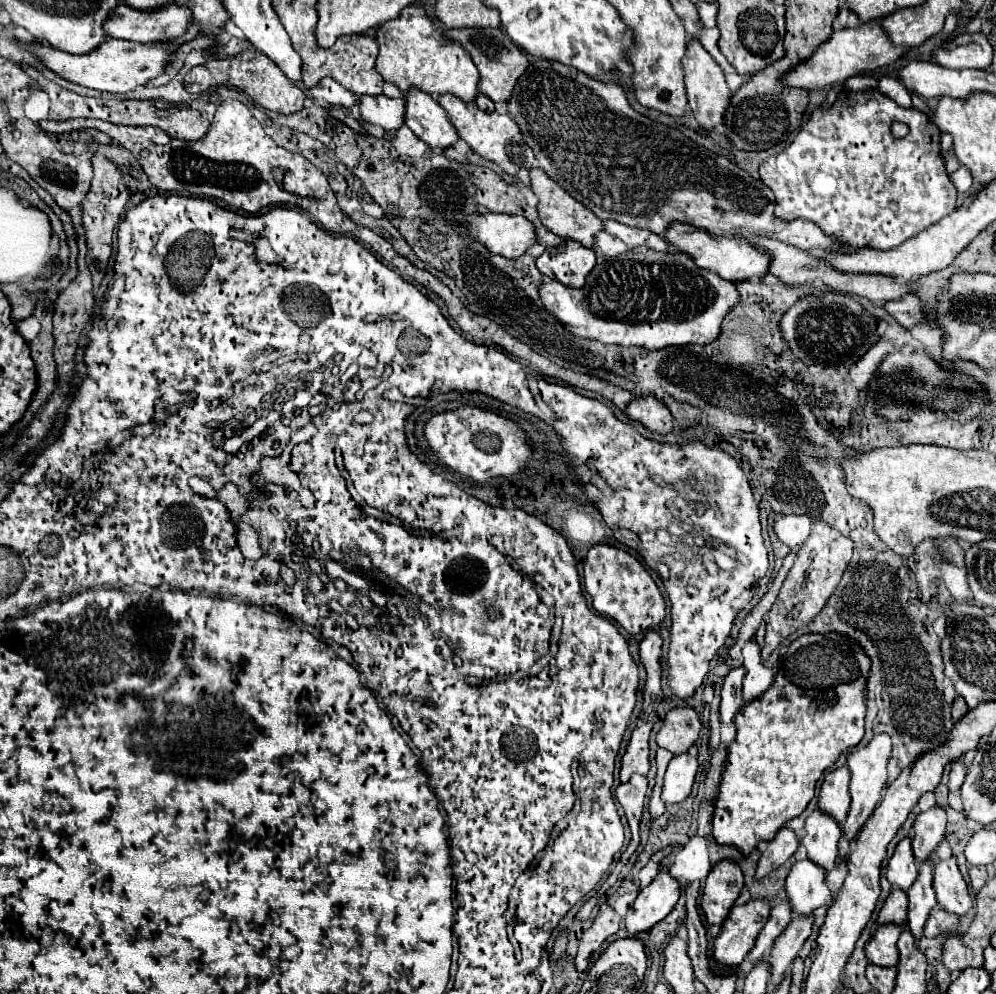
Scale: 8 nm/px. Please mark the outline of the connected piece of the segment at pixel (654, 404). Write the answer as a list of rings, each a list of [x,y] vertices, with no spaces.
[[[656,395],[634,397],[626,407],[626,415],[642,421],[650,431],[658,431],[658,433],[672,431],[672,413],[666,407],[666,403]]]

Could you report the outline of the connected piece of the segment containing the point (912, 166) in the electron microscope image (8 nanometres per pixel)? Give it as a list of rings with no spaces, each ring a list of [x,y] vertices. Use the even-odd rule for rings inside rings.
[[[840,91],[830,107],[820,105],[798,131],[790,147],[760,165],[760,179],[776,195],[776,215],[784,221],[810,219],[840,245],[894,249],[906,239],[938,223],[956,209],[956,187],[952,185],[940,149],[940,129],[922,111],[904,109],[880,91]],[[902,121],[910,127],[904,139],[894,139],[890,125]]]

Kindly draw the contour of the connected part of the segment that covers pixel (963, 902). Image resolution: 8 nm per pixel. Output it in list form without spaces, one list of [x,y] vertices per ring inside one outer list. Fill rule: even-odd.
[[[952,857],[948,861],[938,861],[934,865],[932,885],[934,885],[934,891],[936,891],[938,905],[944,911],[962,917],[972,909],[974,901],[970,897],[970,891],[966,887],[962,873],[958,871],[956,857]]]

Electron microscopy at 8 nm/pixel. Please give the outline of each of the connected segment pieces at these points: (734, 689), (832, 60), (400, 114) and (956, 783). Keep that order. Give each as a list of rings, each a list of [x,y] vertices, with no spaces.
[[[744,667],[732,669],[724,683],[722,683],[722,701],[720,701],[720,721],[724,725],[734,721],[734,715],[742,707],[742,679],[744,679]]]
[[[878,21],[864,23],[860,27],[844,27],[844,29],[834,31],[828,41],[824,41],[822,45],[814,49],[812,57],[808,57],[806,61],[800,61],[780,79],[782,79],[782,85],[786,87],[800,87],[806,91],[814,91],[814,89],[822,89],[834,83],[844,83],[848,77],[860,75],[864,71],[874,71],[876,67],[884,67],[896,61],[904,51],[906,51],[904,47],[894,47],[886,39]]]
[[[362,95],[358,99],[360,119],[380,125],[386,131],[394,131],[404,123],[404,99],[390,99],[386,95]]]
[[[960,759],[952,761],[952,769],[950,769],[950,779],[948,779],[948,787],[950,791],[954,789],[960,789],[960,785],[964,783],[964,777],[966,777],[966,767]]]

